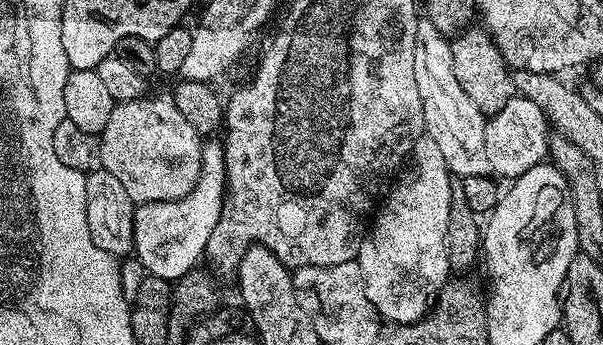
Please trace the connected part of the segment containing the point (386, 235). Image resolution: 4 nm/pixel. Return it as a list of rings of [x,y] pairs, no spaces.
[[[422,134],[361,241],[357,262],[363,273],[367,299],[386,322],[409,325],[424,318],[450,278],[446,233],[453,192],[451,183],[453,179],[440,148],[429,134]]]

